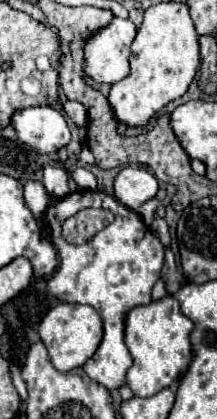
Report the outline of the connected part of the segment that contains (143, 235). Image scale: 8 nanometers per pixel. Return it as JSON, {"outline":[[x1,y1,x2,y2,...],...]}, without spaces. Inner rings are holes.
{"outline":[[79,190,61,200,51,198,45,220,51,228,51,240,59,254,59,268,49,278,47,288,61,302,89,304,99,312,99,316,103,318,105,336,97,352,83,366,83,370,93,382,105,386,107,390,117,390,125,384,125,372,131,366,131,356,125,346,125,314,133,306,145,306,145,302,151,302,151,288,161,276,165,248,159,238,143,224,137,212,121,206,117,198,105,192],[83,208,111,210,115,212,115,220,105,230,95,234,87,244,75,246,61,236,61,226,67,218]]}

